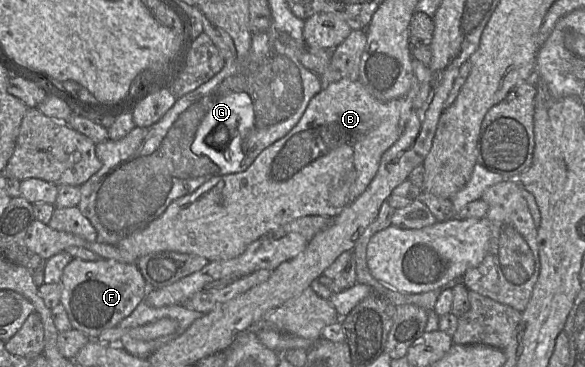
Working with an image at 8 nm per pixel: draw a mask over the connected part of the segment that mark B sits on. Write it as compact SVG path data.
M413 58L412 60L412 67L413 85L411 89L405 96L387 102L376 99L359 80L352 81L345 78L323 87L322 90L309 101L307 108L299 122L284 137L265 148L245 171L223 176L215 176L209 179L194 192L174 200L160 217L153 220L142 230L122 239L116 246L119 249L129 252L137 259L150 253L174 251L202 256L208 259L210 262L229 260L241 255L246 250L248 245L250 245L252 242L295 219L312 215L328 217L337 216L345 207L350 205L358 196L360 196L365 191L378 171L382 155L401 136L405 125L411 115L413 103L419 93L420 86L428 76L429 70L429 68L425 66L424 63L415 58Z

